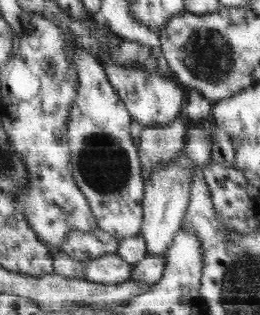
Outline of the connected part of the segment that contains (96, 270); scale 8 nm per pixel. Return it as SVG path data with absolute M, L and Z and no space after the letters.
M58 250L54 254L54 272L64 278L88 280L98 284L120 284L129 280L134 265L128 264L117 253L79 261Z

